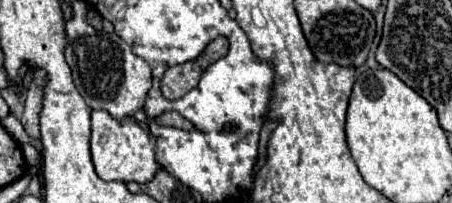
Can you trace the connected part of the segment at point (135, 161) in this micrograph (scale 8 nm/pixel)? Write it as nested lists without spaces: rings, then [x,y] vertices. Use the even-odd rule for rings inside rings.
[[[93,111],[91,115],[91,157],[103,181],[149,183],[159,169],[155,161],[155,139],[135,119],[117,121],[107,111]]]

